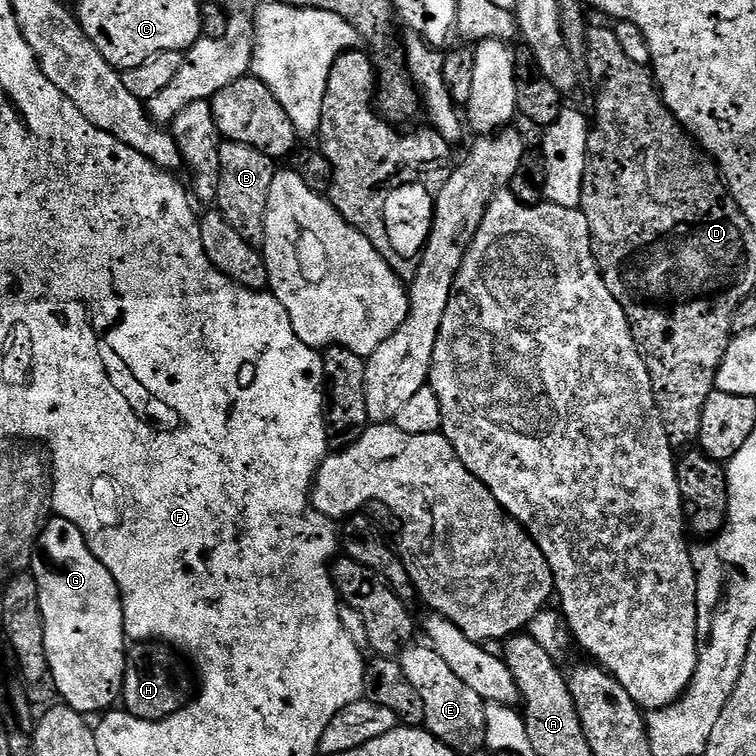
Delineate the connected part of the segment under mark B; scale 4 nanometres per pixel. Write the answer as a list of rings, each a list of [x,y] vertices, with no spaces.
[[[224,140],[220,146],[220,185],[214,201],[215,207],[246,238],[246,242],[260,246],[264,243],[264,215],[274,175],[274,161],[265,152],[242,142]]]

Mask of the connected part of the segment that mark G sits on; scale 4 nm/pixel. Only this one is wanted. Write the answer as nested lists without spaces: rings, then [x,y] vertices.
[[[61,516],[51,519],[40,529],[30,565],[45,624],[47,675],[69,708],[81,714],[103,714],[121,699],[124,690],[128,654],[122,598],[110,570],[94,558],[82,530]]]

